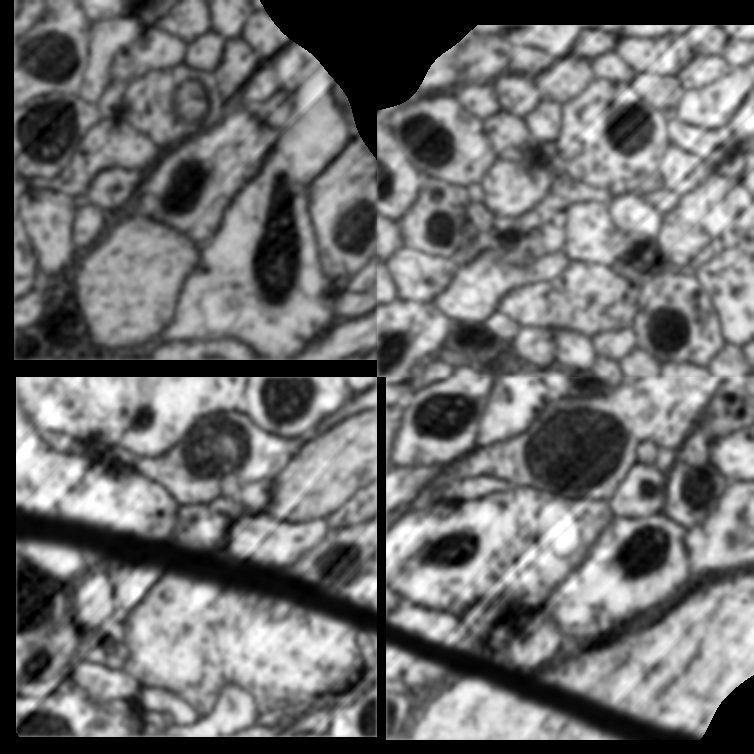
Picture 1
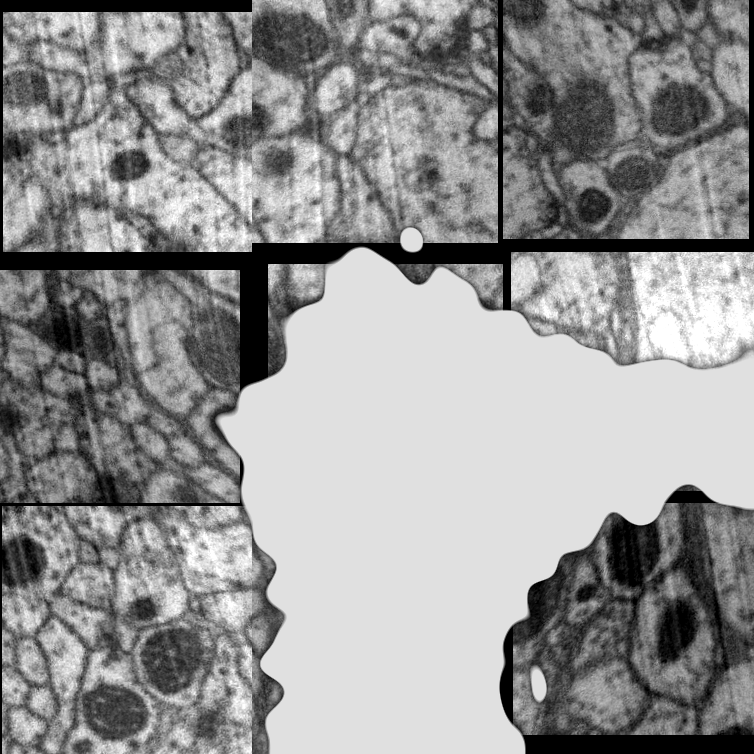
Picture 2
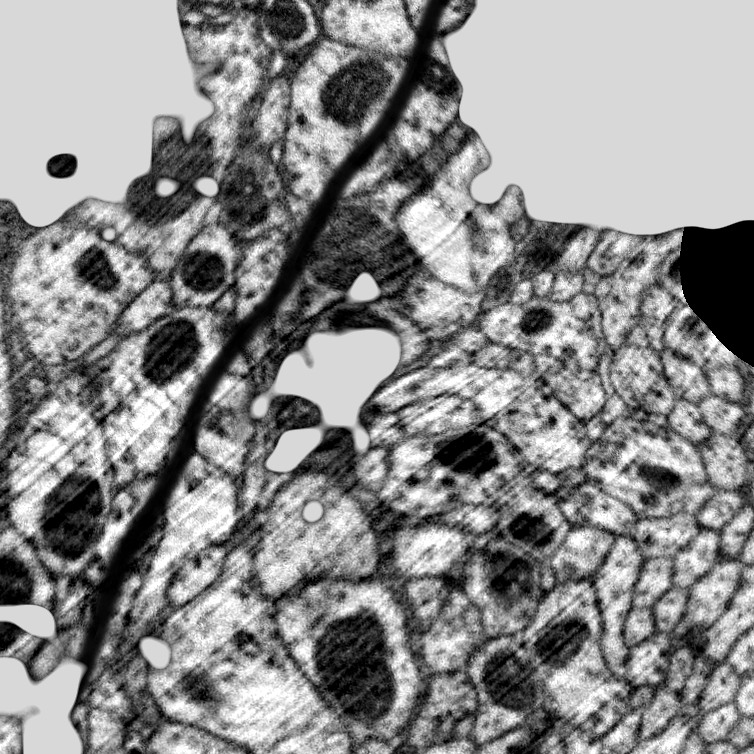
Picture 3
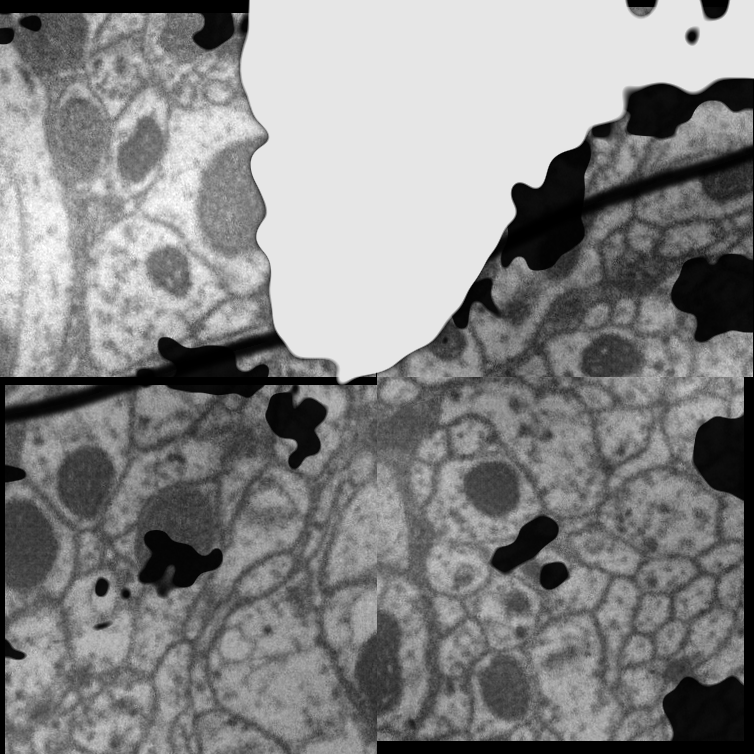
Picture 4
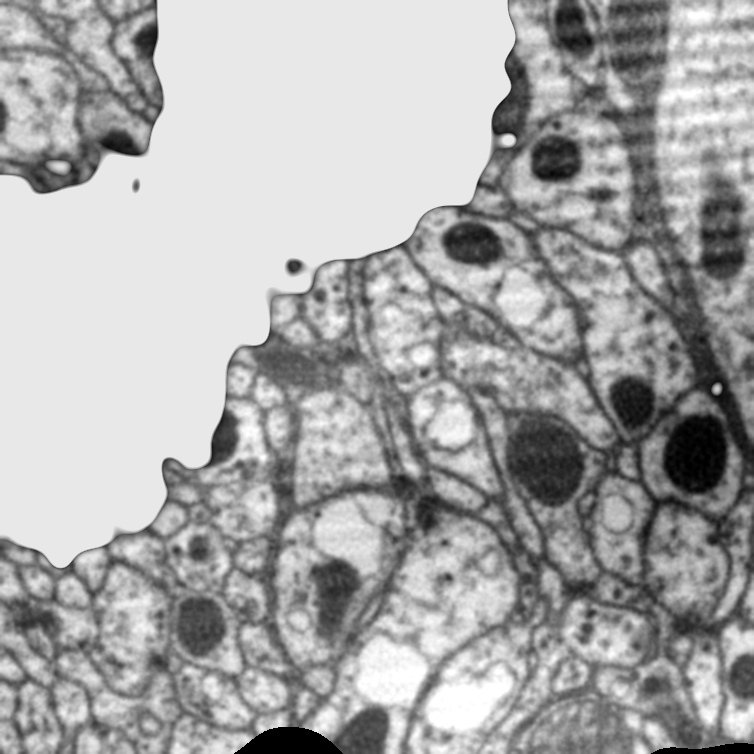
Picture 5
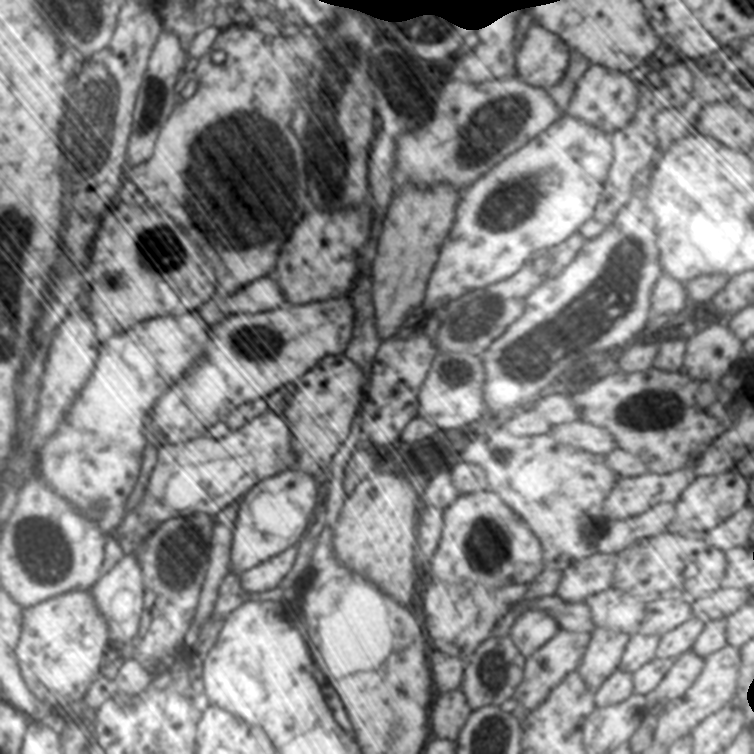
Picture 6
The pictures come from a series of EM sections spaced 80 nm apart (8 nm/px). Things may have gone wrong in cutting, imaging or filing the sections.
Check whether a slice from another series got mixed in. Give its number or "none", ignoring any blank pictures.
none

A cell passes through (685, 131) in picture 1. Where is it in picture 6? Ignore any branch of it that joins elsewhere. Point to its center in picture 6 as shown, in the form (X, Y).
(545, 670)

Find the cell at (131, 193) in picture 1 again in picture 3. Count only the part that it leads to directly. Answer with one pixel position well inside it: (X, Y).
(426, 596)

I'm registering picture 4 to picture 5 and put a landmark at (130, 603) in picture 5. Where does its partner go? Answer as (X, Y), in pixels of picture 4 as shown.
(580, 658)

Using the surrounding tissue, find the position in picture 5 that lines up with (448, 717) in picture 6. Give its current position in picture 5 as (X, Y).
(244, 598)

